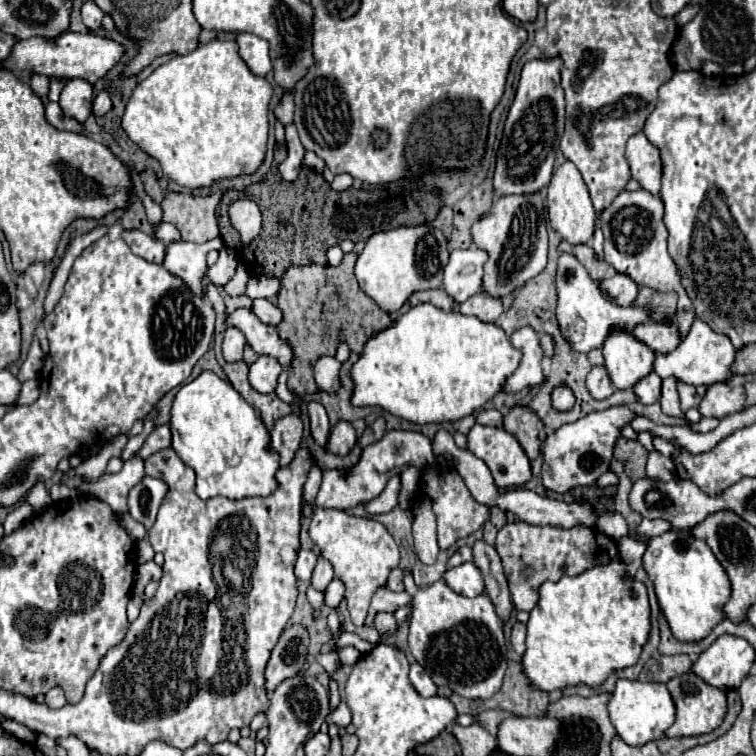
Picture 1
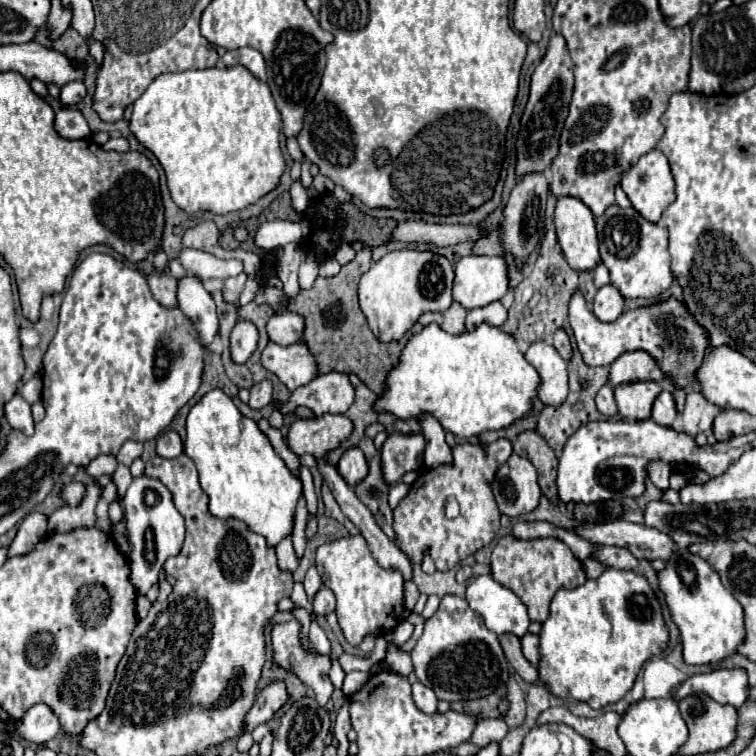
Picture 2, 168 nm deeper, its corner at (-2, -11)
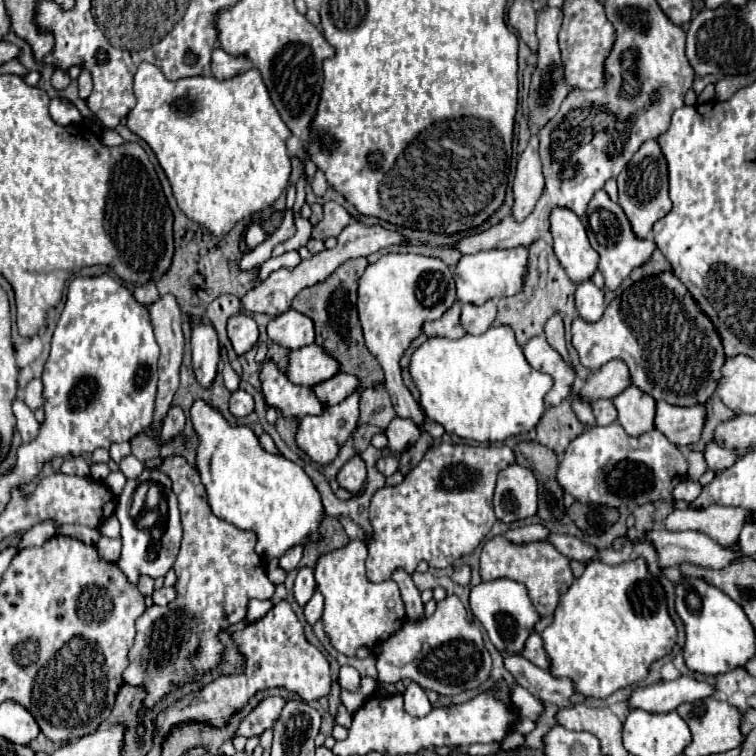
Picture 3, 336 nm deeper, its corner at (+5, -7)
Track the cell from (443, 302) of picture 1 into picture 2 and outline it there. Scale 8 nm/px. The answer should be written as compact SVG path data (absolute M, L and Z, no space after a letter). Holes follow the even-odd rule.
M454 301L452 307L444 313L424 313L420 317L420 323L422 325L436 323L436 325L440 325L440 329L444 329L450 335L462 335L464 333L464 317L466 317L466 309Z

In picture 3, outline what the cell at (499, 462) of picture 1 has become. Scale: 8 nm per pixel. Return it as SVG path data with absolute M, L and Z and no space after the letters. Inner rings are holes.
M517 463L503 469L495 487L495 515L499 521L513 523L537 513L537 479L533 471Z

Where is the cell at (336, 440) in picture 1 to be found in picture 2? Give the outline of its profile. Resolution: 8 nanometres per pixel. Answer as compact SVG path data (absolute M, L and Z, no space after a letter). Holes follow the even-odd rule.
M354 447L342 455L338 463L338 471L350 487L356 487L368 475L368 461L364 453L358 447Z

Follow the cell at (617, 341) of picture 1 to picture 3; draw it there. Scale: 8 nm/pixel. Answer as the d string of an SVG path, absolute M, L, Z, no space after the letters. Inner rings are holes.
M629 385L621 395L613 399L613 405L619 413L619 423L629 435L641 435L653 429L655 417L655 399L641 391L635 385Z

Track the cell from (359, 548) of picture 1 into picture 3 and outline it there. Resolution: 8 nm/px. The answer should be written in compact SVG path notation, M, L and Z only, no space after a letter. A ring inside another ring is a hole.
M349 541L345 547L329 551L317 559L315 583L325 597L323 625L331 645L345 655L355 655L359 647L377 647L389 635L405 625L405 607L395 581L387 579L373 583L365 575L367 545L363 541Z

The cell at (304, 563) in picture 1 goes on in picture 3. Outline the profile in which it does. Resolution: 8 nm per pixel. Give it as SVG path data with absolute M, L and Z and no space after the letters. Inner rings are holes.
M301 567L299 573L297 573L297 579L295 579L295 599L299 605L305 605L311 595L315 591L315 577L313 577L313 569L311 567Z

